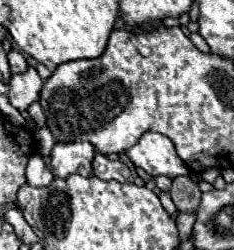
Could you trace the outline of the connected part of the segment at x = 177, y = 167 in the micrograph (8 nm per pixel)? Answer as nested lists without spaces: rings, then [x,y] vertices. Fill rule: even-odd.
[[[145,132],[141,140],[125,154],[135,166],[143,168],[153,178],[159,174],[165,174],[169,178],[189,174],[189,168],[177,156],[173,142],[159,132]]]

